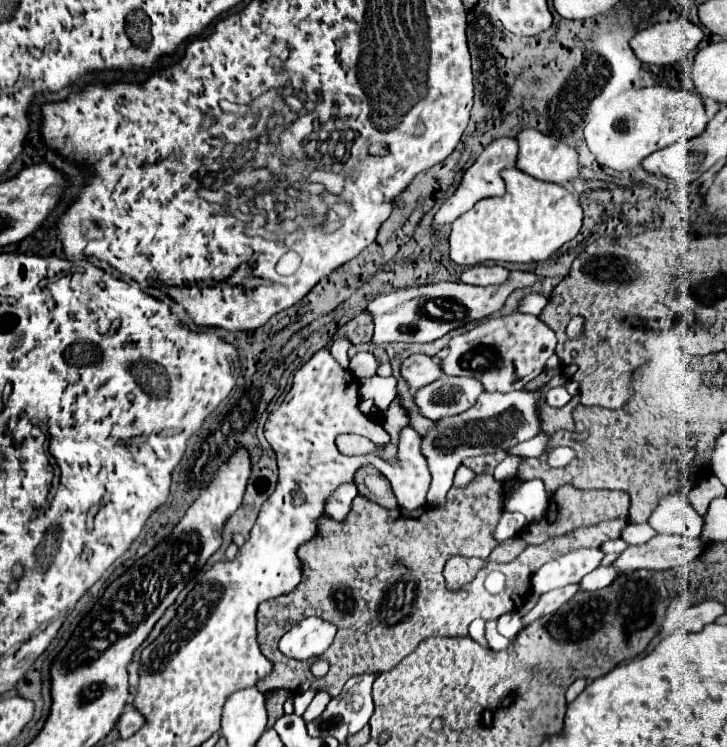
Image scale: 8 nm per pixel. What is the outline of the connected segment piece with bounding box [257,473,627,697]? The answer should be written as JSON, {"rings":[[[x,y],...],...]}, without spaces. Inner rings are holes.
{"rings":[[[481,473],[465,489],[451,487],[445,505],[439,509],[419,507],[405,511],[397,507],[389,511],[357,495],[347,521],[321,517],[317,535],[299,547],[303,581],[289,595],[259,605],[259,647],[273,663],[273,671],[257,683],[257,689],[261,693],[287,689],[295,695],[313,689],[337,697],[349,677],[389,671],[431,635],[467,635],[469,623],[477,617],[499,619],[505,613],[519,611],[533,593],[531,577],[541,565],[581,547],[601,547],[605,541],[619,539],[627,527],[627,519],[611,519],[593,527],[575,529],[563,537],[551,537],[543,545],[527,545],[511,563],[485,563],[467,587],[455,593],[449,591],[443,579],[447,559],[455,555],[487,559],[501,543],[493,533],[505,511],[503,501],[503,483],[493,475]],[[495,569],[507,575],[507,585],[499,595],[491,595],[483,587],[485,577]],[[311,615],[337,627],[335,643],[325,653],[329,661],[329,673],[325,677],[313,677],[311,665],[289,659],[277,649],[283,633]]]}

